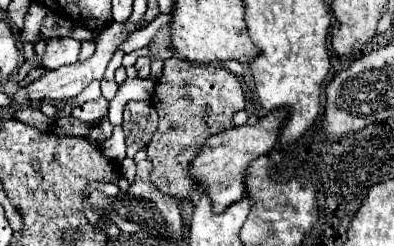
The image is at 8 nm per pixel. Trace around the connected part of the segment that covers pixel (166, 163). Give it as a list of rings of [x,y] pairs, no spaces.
[[[166,59],[152,99],[160,117],[160,125],[148,143],[148,157],[154,163],[152,183],[170,197],[194,199],[200,189],[190,173],[190,163],[212,135],[234,127],[234,113],[244,109],[242,85],[224,67],[202,67],[184,59]]]

